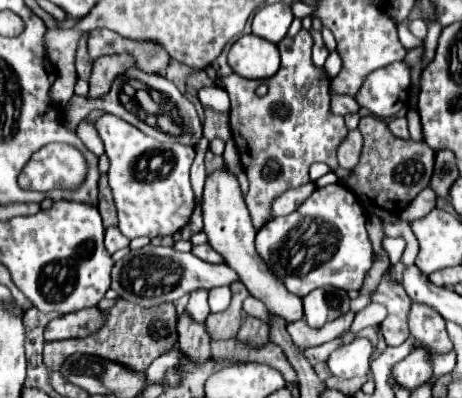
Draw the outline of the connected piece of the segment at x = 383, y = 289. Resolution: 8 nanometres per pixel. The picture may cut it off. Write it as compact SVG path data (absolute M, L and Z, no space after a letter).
M386 274L372 294L372 302L380 302L386 306L388 316L380 324L380 332L388 346L400 346L408 336L408 312L410 312L410 298L400 284L394 284L390 274Z

